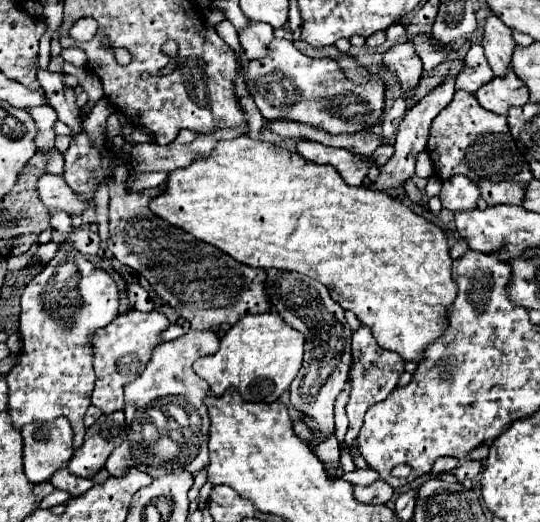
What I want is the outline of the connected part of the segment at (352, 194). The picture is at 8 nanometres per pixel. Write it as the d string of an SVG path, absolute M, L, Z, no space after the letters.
M247 135L243 137L237 137L233 141L219 141L219 145L215 147L215 151L209 155L209 157L201 157L197 161L193 161L189 167L185 169L175 169L169 173L169 181L165 183L165 193L161 193L159 197L151 199L151 211L155 211L159 217L163 217L165 221L169 221L171 225L175 227L181 227L183 231L195 235L197 239L201 241L207 241L211 245L215 245L217 249L221 249L223 253L231 255L235 261L243 263L243 265L249 265L249 267L259 267L259 269L269 269L269 267L279 267L279 269L285 269L285 271L297 271L297 273L303 273L311 279L317 279L319 283L323 283L331 297L345 309L345 311L353 311L357 315L357 319L367 325L373 333L373 337L377 339L377 343L383 347L383 349L389 349L389 351L395 351L399 353L405 361L419 361L419 357L423 355L423 349L435 341L445 329L447 329L447 319L445 319L445 311L447 307L451 305L451 301L455 301L455 289L457 285L453 283L453 277L451 277L451 263L453 259L449 257L449 245L447 245L447 237L445 233L429 223L429 221L435 221L433 213L425 207L425 201L423 201L423 193L417 189L417 185L413 181L407 181L403 185L405 189L405 199L407 199L407 205L419 213L415 215L409 207L405 207L401 201L389 197L387 193L379 193L379 191L373 191L365 185L361 187L349 187L337 173L335 167L331 165L315 165L315 163L307 163L301 155L297 153L291 153L287 149L281 149L273 143L263 143L263 141L257 141L257 139L251 139Z

